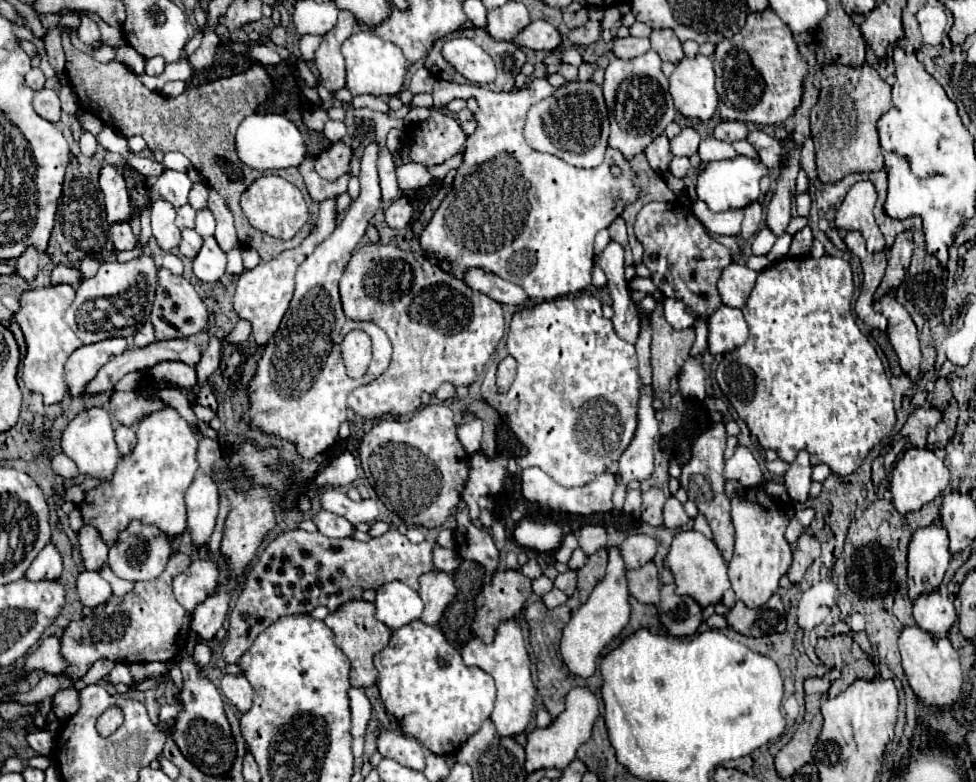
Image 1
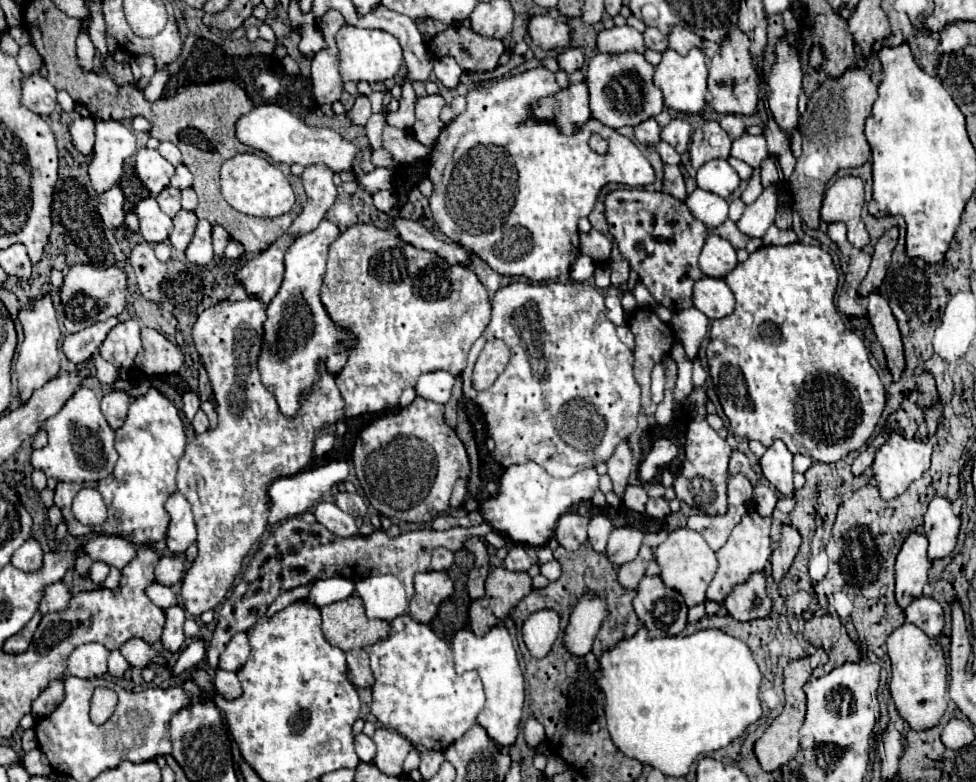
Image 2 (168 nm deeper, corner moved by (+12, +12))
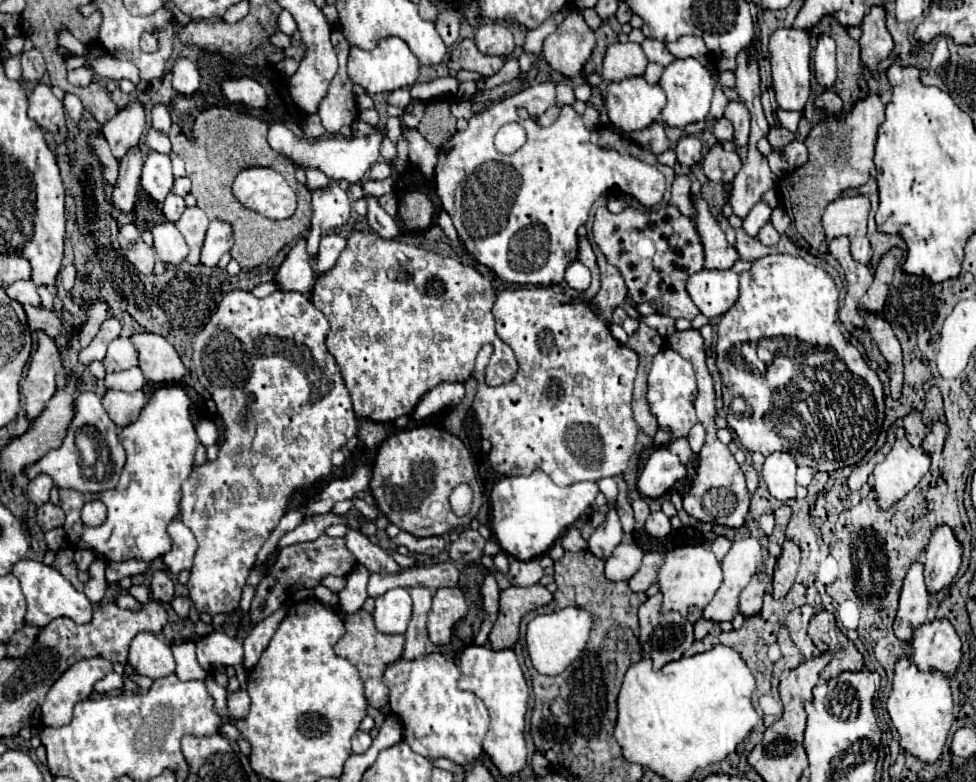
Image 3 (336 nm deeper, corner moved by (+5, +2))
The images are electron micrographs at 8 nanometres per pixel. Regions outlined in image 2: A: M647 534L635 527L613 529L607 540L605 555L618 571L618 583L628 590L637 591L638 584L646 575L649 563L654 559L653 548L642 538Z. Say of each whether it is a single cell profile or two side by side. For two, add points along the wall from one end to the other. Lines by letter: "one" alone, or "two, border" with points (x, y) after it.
A: two, border (644, 542), (639, 547), (638, 553), (630, 561), (626, 561), (616, 567)

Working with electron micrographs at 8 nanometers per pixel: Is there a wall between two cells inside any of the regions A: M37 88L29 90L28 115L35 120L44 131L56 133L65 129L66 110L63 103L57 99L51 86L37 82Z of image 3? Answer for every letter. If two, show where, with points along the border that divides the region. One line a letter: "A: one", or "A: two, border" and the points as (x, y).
A: one

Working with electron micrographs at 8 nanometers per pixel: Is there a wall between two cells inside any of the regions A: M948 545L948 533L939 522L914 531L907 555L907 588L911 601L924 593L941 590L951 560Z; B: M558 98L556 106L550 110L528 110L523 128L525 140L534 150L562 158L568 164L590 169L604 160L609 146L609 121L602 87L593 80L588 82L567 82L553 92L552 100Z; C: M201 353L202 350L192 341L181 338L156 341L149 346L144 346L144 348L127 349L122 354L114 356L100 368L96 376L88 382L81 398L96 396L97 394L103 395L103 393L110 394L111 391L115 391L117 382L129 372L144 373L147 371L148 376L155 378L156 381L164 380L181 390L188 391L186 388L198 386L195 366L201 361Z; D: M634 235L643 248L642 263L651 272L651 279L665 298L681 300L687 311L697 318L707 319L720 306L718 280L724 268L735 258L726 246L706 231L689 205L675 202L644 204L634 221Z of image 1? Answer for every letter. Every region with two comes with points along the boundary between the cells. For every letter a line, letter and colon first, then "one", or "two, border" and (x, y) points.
A: one
B: one
C: two, border (194, 366), (178, 360), (163, 360), (152, 365), (147, 371)
D: one

